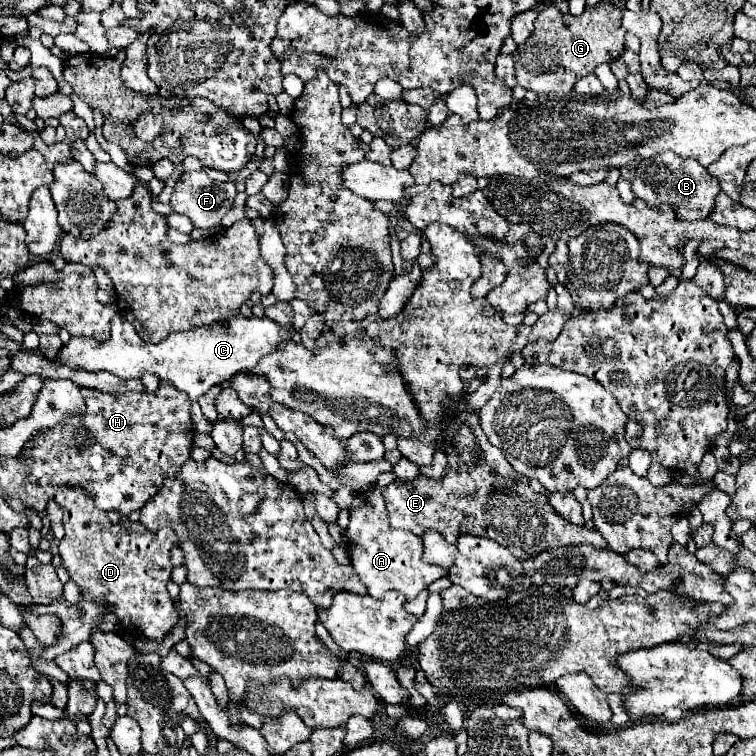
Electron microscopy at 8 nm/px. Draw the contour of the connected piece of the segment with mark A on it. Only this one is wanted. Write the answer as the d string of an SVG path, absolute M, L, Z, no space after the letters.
M372 489L366 493L358 493L348 511L350 511L350 523L346 527L346 541L348 541L350 563L360 581L368 587L368 595L381 599L387 591L394 590L400 591L410 601L432 581L446 575L446 569L422 561L420 537L416 537L410 531L398 531L390 527L386 505L380 491Z

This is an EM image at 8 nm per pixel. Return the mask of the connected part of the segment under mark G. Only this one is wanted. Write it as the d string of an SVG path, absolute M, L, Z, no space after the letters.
M612 3L586 7L580 16L560 13L554 5L544 7L534 21L534 33L512 53L518 85L538 95L568 95L578 79L622 55L624 29L620 19L622 9Z

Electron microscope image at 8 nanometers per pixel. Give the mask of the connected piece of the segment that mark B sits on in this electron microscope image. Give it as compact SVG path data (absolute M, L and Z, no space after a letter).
M660 153L652 159L642 159L636 171L636 181L632 183L632 191L636 197L646 201L648 205L672 205L676 217L680 221L704 219L714 209L714 199L722 191L716 177L712 177L706 167L698 161L688 161L676 153Z

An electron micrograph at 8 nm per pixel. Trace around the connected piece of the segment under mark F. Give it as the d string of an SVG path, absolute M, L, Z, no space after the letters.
M204 171L188 173L174 189L170 205L176 213L190 217L198 229L220 225L222 217L234 207L236 185L232 181L212 181Z

